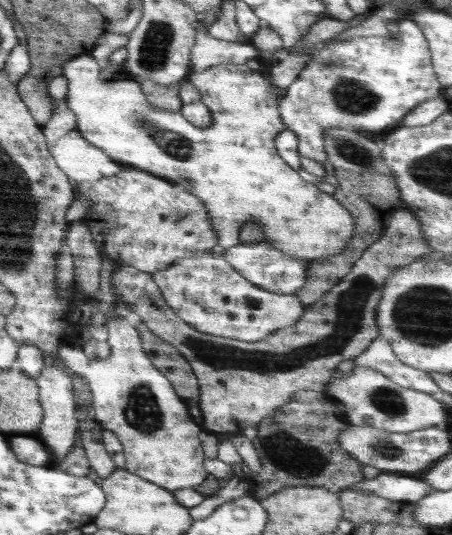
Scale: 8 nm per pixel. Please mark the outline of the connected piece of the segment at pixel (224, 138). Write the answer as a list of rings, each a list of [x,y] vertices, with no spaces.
[[[92,54],[90,55],[78,55],[72,57],[68,62],[64,63],[62,75],[66,82],[68,82],[68,91],[66,91],[66,106],[74,112],[76,117],[76,127],[79,129],[80,136],[83,136],[90,144],[96,145],[96,148],[100,148],[102,152],[106,152],[110,158],[114,161],[119,161],[122,164],[128,164],[130,167],[134,167],[137,170],[142,170],[147,174],[159,177],[162,180],[170,182],[175,185],[181,192],[186,192],[191,196],[194,196],[201,204],[202,207],[207,211],[210,220],[212,220],[213,230],[217,237],[217,248],[220,251],[231,248],[239,244],[239,235],[241,229],[246,222],[256,222],[260,226],[259,230],[266,236],[266,241],[278,250],[282,254],[288,254],[288,256],[294,256],[298,260],[302,260],[304,268],[311,268],[312,264],[316,260],[322,258],[330,258],[330,256],[336,256],[340,254],[342,250],[346,249],[350,238],[356,231],[356,223],[352,219],[352,214],[344,207],[342,207],[330,194],[326,194],[322,190],[319,190],[317,186],[305,182],[276,152],[276,146],[274,146],[274,138],[284,132],[284,122],[280,117],[280,111],[278,111],[279,97],[276,97],[272,91],[270,91],[270,85],[268,85],[267,78],[262,76],[262,73],[250,69],[247,65],[233,65],[223,64],[210,67],[206,71],[195,72],[190,76],[190,81],[196,88],[199,88],[200,96],[204,104],[208,106],[212,114],[212,124],[210,126],[196,128],[193,124],[190,124],[182,116],[180,111],[170,112],[170,110],[164,110],[164,108],[154,108],[154,104],[150,104],[146,100],[146,94],[142,92],[141,83],[136,82],[134,79],[123,79],[123,80],[104,80],[100,77],[100,66]]]

